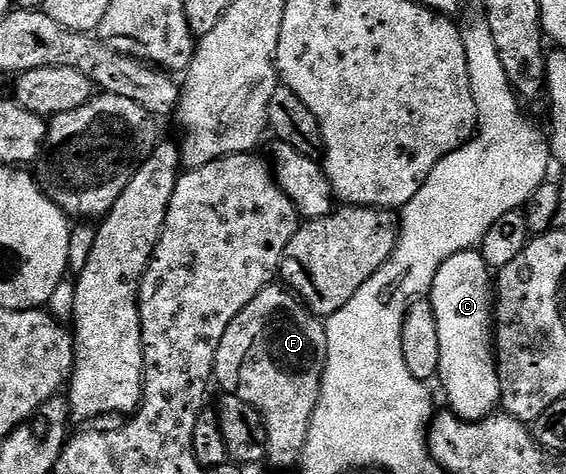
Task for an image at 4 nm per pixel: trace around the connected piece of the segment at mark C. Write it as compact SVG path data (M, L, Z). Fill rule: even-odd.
M479 250L470 252L459 252L454 254L454 258L446 258L446 262L442 262L442 266L438 270L438 274L432 283L430 293L432 301L432 309L434 310L434 318L438 322L438 346L440 347L440 370L438 373L438 381L444 387L444 392L448 395L447 407L455 412L464 422L475 422L483 420L485 416L493 411L492 407L500 404L500 375L496 369L496 350L494 347L494 272L489 268L488 264L482 258Z

